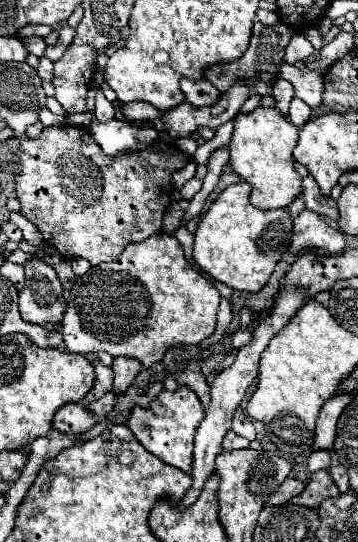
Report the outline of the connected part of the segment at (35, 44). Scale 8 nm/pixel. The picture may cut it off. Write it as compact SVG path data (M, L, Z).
M31 36L31 38L21 38L23 40L23 44L25 44L25 50L29 52L29 54L35 54L35 56L43 56L43 50L45 50L45 42L43 42L43 38L39 38L39 36Z

